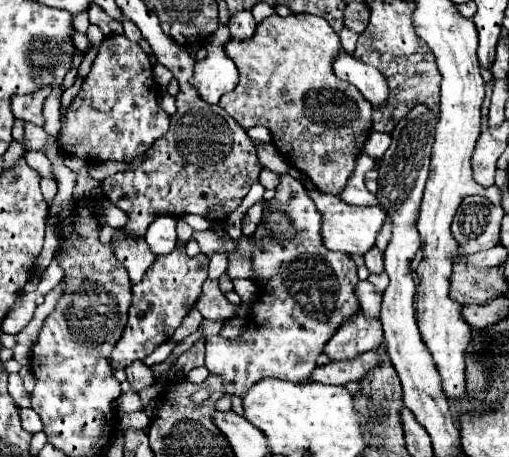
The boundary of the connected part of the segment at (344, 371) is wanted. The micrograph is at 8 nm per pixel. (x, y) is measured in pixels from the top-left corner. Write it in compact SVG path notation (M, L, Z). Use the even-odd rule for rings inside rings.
M377 349L363 353L353 361L331 361L327 365L315 367L309 381L317 383L331 383L331 385L345 385L349 381L359 381L367 371L371 371L379 361Z

